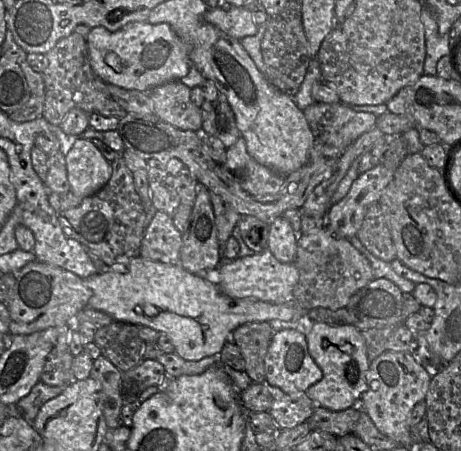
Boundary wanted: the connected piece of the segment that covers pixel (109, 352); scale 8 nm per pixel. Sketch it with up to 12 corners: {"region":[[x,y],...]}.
{"region":[[139,325],[95,331],[101,355],[126,372],[144,359]]}

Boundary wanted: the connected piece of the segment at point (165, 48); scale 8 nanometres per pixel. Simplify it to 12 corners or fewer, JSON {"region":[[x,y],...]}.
{"region":[[167,23],[95,27],[93,72],[149,92],[191,67]]}

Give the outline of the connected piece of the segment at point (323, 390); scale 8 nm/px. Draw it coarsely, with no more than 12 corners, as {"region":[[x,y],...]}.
{"region":[[306,322],[322,371],[305,392],[315,406],[359,406],[370,366],[361,331]]}

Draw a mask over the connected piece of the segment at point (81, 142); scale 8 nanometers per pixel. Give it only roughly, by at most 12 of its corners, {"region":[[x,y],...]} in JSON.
{"region":[[86,138],[72,139],[65,159],[81,199],[111,177],[111,163]]}

